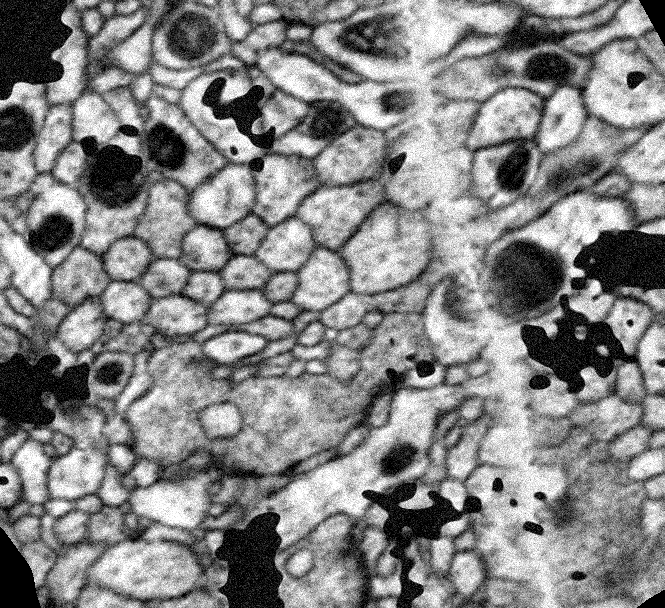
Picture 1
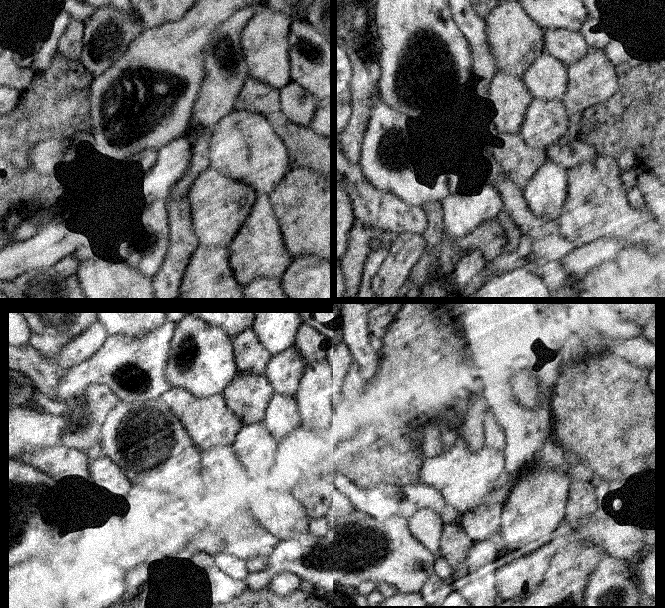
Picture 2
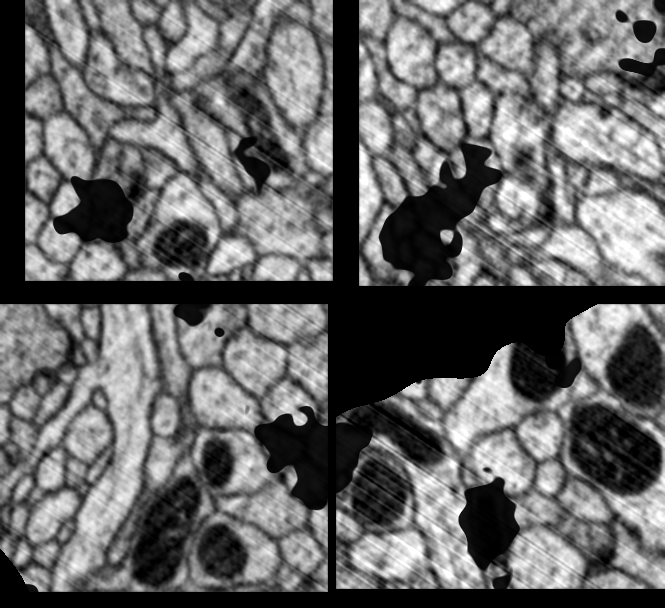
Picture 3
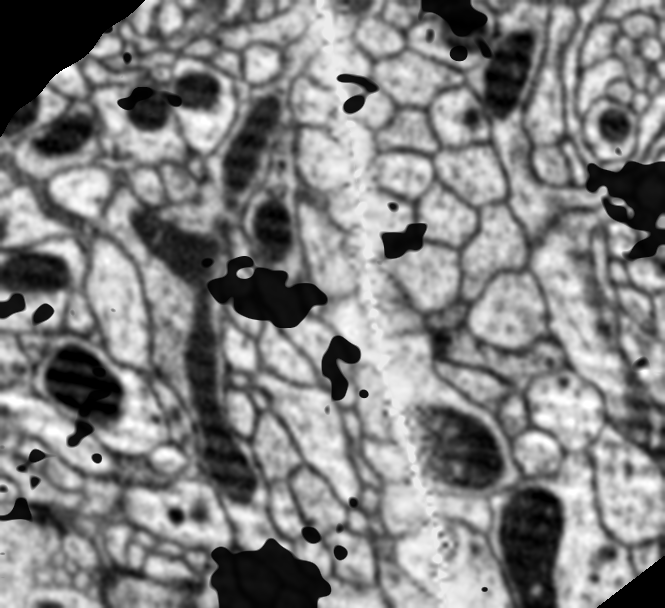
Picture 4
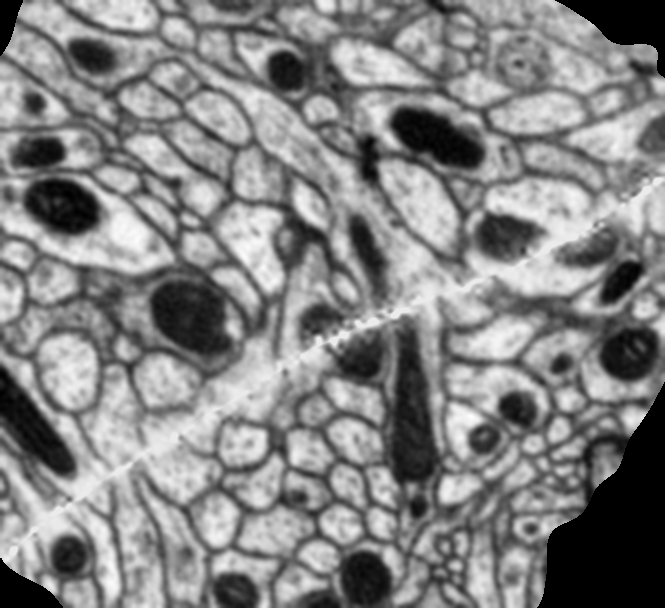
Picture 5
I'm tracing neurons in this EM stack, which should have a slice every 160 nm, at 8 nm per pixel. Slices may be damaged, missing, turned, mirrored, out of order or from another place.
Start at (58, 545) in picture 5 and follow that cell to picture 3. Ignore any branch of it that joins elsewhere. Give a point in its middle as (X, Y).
(89, 434)

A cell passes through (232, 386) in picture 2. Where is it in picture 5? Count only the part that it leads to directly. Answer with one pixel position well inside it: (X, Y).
(300, 490)

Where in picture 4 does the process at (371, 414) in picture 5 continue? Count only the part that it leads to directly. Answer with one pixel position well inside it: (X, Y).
(331, 277)

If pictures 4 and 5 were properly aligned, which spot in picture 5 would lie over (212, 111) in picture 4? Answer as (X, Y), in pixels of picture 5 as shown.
(462, 429)

